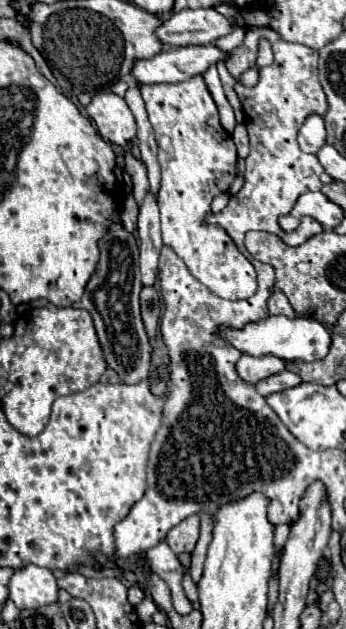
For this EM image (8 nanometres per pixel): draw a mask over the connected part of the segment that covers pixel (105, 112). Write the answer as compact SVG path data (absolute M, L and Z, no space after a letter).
M97 93L86 107L89 117L95 121L99 135L119 147L133 141L137 133L135 117L125 99L115 93Z

